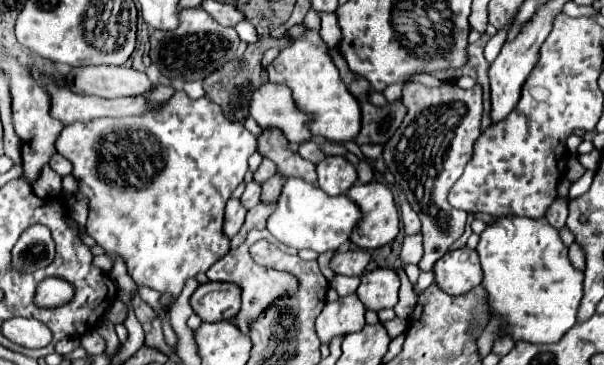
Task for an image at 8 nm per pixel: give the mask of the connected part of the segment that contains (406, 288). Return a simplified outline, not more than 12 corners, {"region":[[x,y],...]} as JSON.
{"region":[[403,268],[400,277],[399,300],[394,307],[396,316],[408,320],[418,296],[414,293]]}

